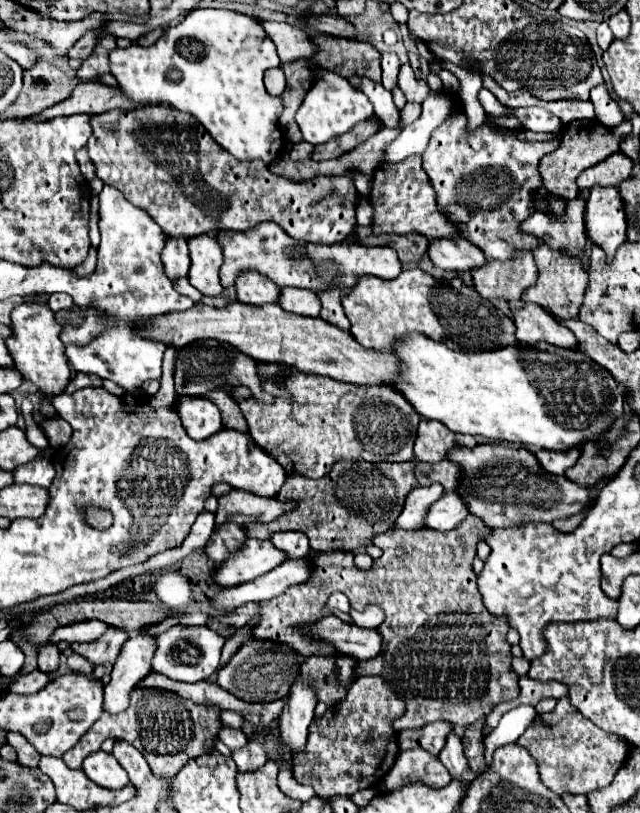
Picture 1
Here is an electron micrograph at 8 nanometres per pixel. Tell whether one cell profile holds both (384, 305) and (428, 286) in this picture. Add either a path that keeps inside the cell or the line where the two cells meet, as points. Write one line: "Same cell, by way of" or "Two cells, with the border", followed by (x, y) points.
Same cell, by way of (407, 296)

